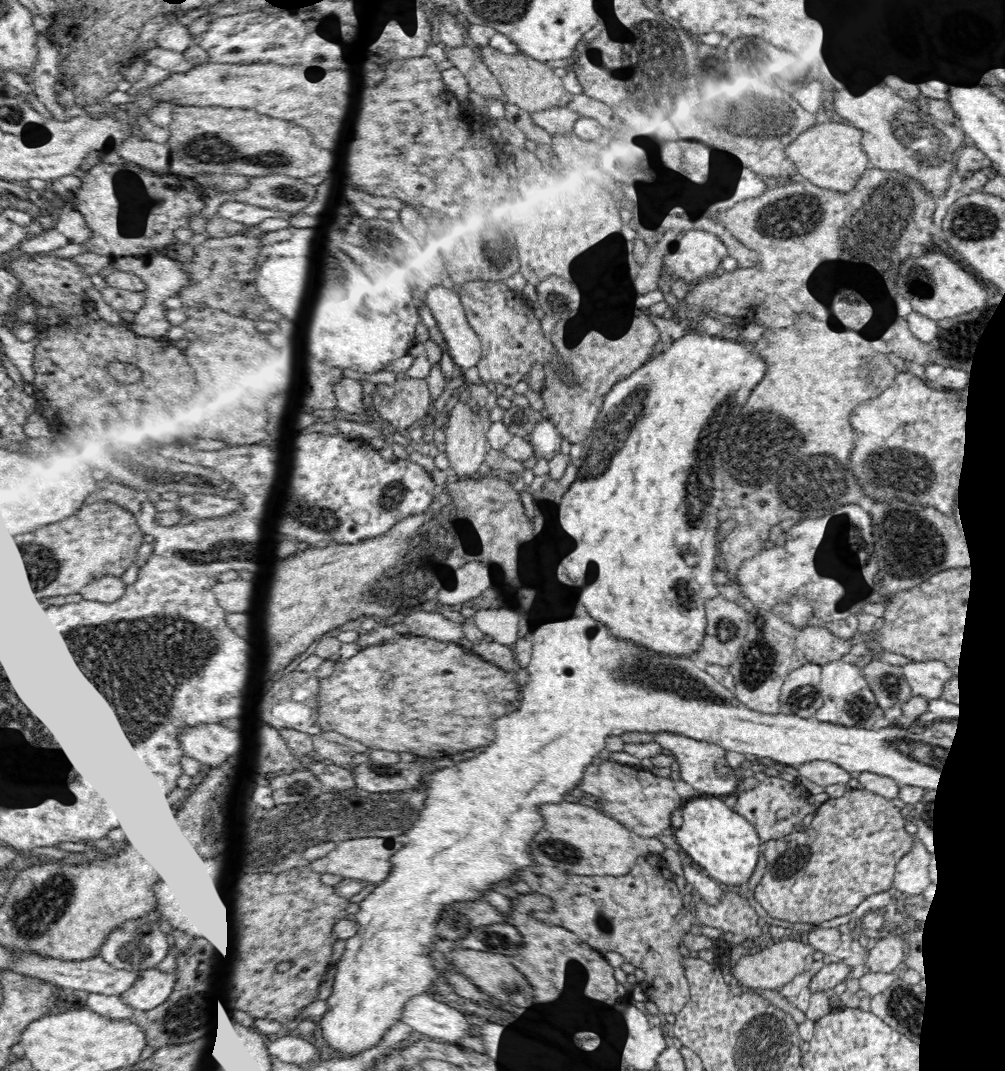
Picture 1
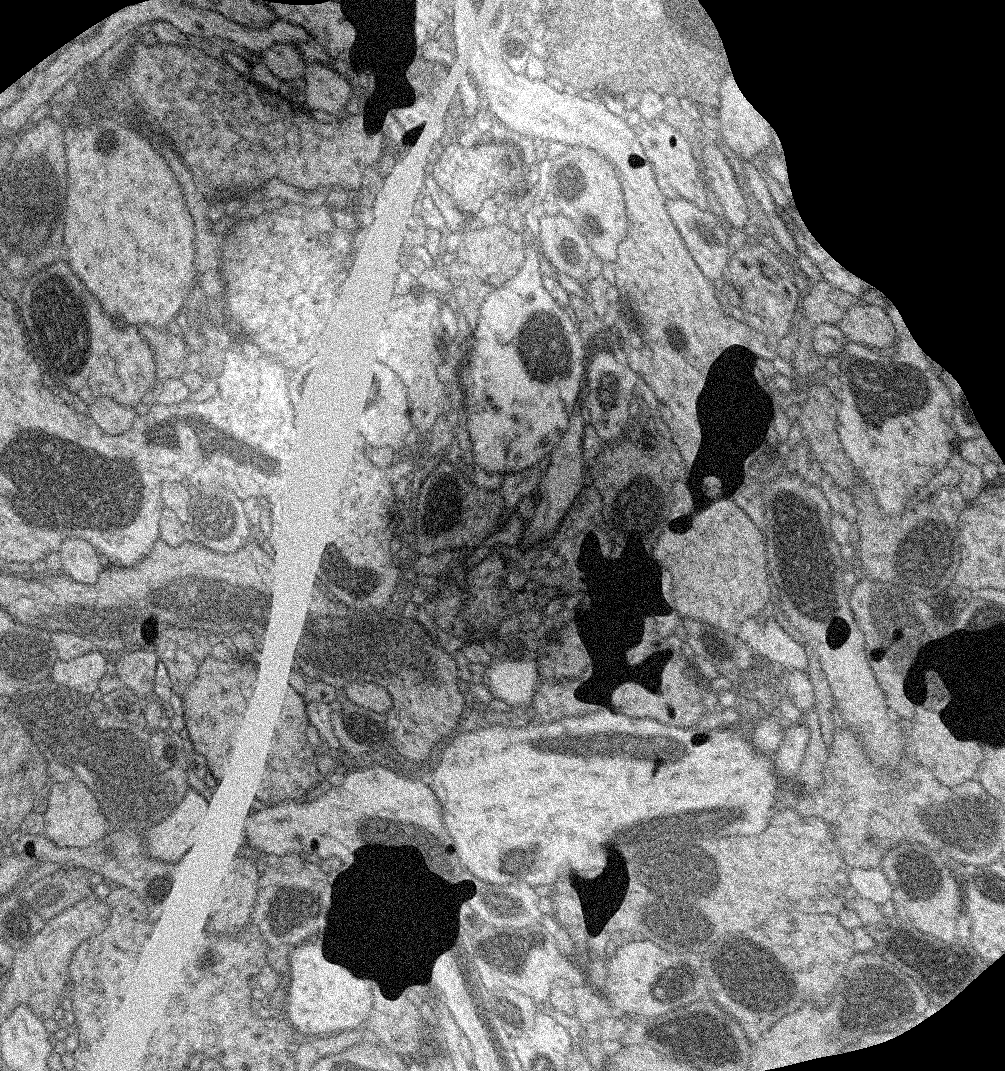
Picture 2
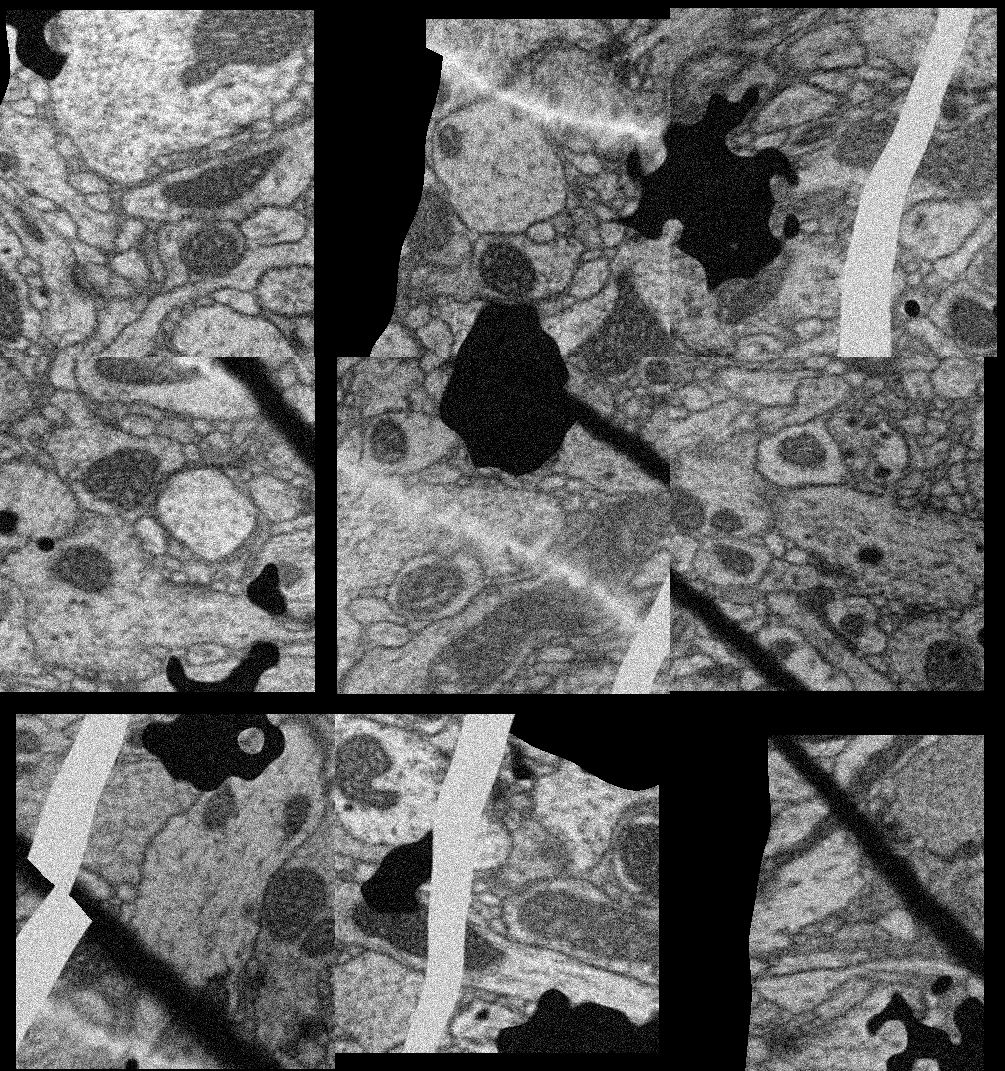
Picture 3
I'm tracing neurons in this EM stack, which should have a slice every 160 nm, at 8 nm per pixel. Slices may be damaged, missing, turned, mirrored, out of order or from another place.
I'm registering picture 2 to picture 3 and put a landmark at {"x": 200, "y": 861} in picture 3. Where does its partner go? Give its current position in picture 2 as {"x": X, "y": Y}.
{"x": 628, "y": 764}

